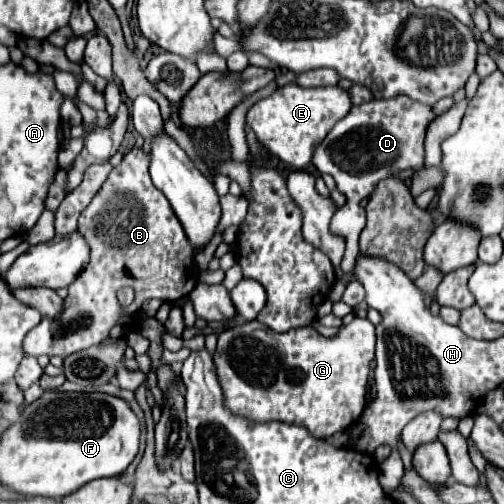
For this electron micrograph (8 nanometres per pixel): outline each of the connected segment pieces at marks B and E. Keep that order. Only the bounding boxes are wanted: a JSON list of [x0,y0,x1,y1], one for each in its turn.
[[22,148,198,356],[246,82,350,170]]

